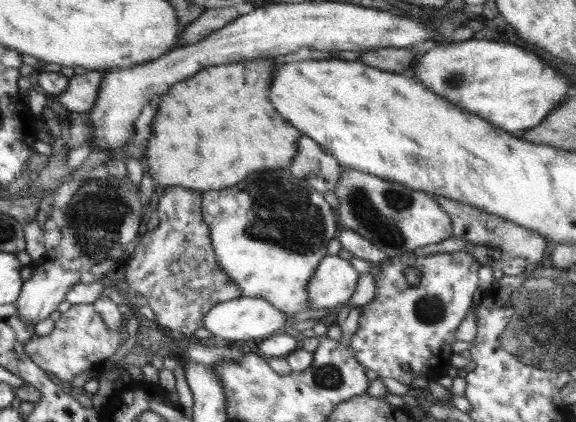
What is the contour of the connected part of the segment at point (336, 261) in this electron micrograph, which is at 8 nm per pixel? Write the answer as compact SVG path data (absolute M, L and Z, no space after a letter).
M326 254L306 284L308 308L332 308L344 304L358 283L358 273L351 263L337 254Z

